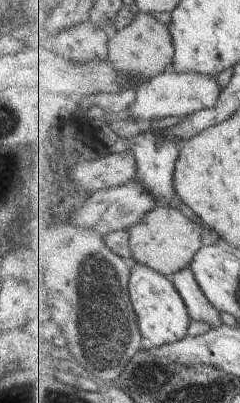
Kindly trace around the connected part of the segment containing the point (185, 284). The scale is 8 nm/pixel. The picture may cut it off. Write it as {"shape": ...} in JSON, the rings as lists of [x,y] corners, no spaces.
{"shape":[[[191,267],[175,273],[172,276],[172,282],[183,296],[192,320],[204,321],[204,323],[212,325],[212,328],[221,326],[220,312],[218,309],[214,309],[214,305],[204,295],[203,288],[200,287]]]}

